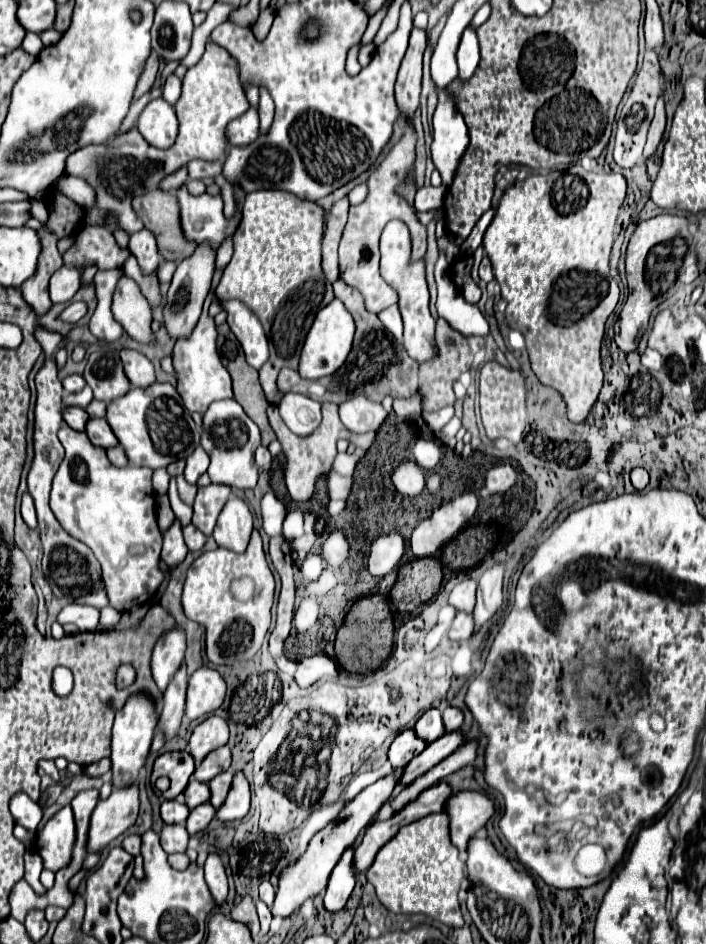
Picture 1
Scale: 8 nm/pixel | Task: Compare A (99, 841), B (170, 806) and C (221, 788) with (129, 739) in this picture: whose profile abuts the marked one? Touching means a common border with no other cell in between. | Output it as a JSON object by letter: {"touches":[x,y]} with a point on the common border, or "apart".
{"A":{"touches":[125,787]},"B":"apart","C":"apart"}

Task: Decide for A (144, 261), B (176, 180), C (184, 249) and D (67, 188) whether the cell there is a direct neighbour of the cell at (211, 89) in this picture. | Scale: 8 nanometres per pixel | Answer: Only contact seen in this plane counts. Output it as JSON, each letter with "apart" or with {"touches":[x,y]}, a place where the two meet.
{"A":{"touches":[136,231]},"B":{"touches":[170,173]},"C":{"touches":[133,208]},"D":{"touches":[87,183]}}

